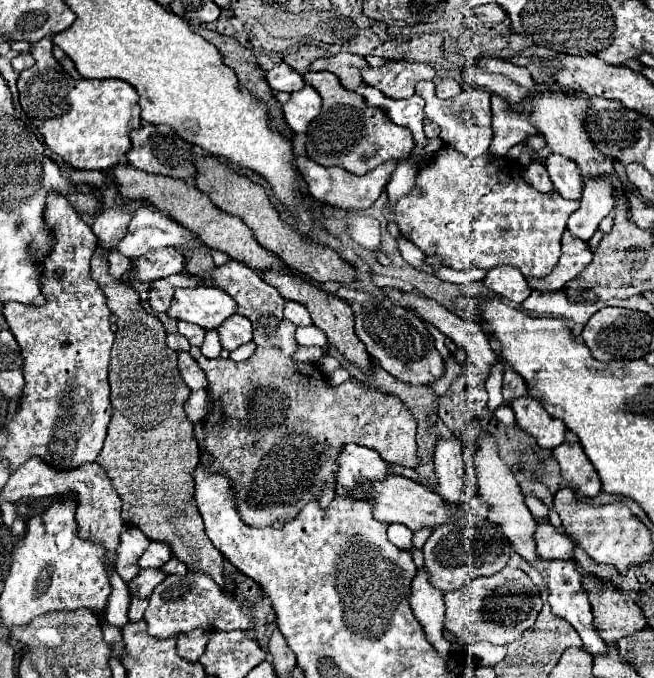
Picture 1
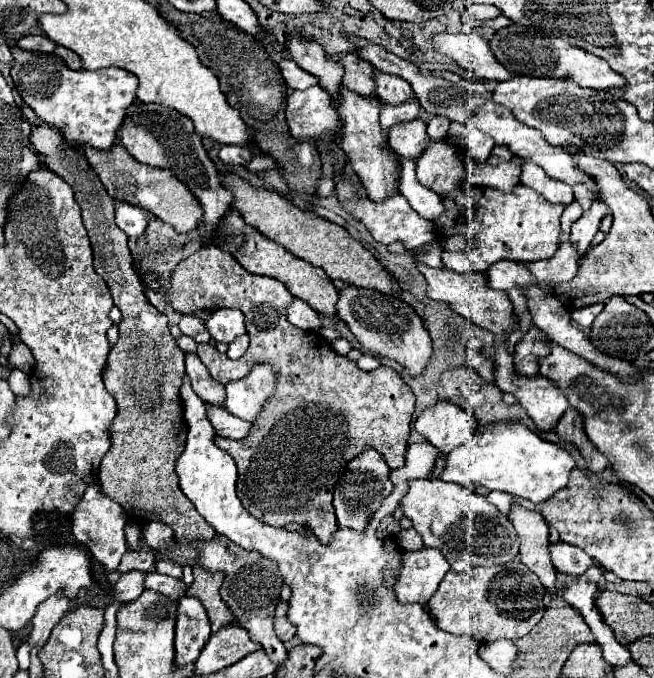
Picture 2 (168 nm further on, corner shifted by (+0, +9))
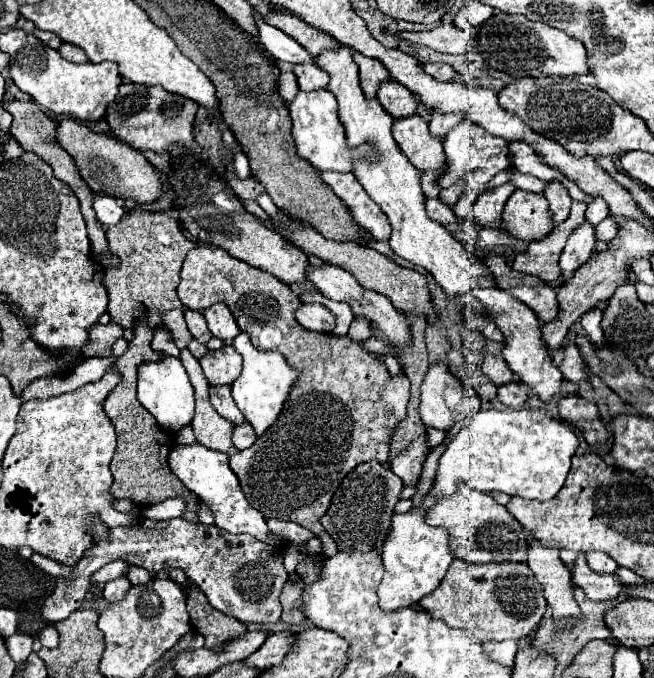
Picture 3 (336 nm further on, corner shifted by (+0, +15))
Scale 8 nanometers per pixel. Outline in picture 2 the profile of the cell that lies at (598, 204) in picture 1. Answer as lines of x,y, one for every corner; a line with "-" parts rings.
596,200
592,204
590,210
586,210
582,214
580,220
576,220
572,224
572,234
570,234
570,244
576,248
576,252
580,254
580,258
586,254
586,250
590,248
590,242
592,238
596,236
598,232
598,226
600,226
600,220
606,216
608,212
608,206
600,200

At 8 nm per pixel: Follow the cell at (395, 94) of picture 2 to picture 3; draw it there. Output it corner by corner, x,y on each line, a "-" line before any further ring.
386,80
378,88
378,100
382,102
384,110
392,114
394,118
404,118
416,114
418,100
416,96
400,82
396,80

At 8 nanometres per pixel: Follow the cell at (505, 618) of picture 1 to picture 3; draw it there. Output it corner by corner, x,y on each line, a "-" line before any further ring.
456,558
446,572
446,580
430,596
424,596
420,606
454,628
472,630
482,642
520,640
536,630
546,608
546,598
534,572
524,562
470,564

